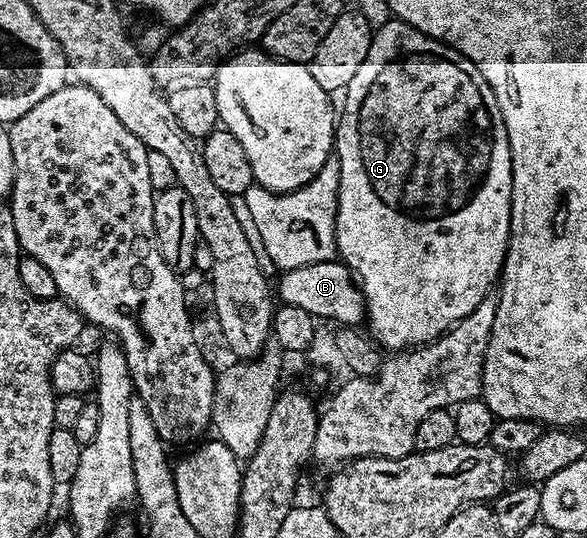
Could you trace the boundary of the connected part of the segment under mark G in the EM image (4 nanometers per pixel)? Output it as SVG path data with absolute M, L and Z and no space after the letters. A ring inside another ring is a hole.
M391 20L387 24L376 27L371 40L371 48L367 48L367 60L363 60L363 64L359 64L359 72L355 72L355 76L351 76L351 84L345 87L343 97L345 97L345 103L339 106L339 117L335 122L335 154L336 157L341 159L341 183L339 184L339 200L337 201L337 252L340 261L354 271L359 279L361 292L365 296L367 330L373 341L377 343L378 347L384 348L386 351L389 349L389 352L404 352L423 346L427 342L435 341L455 324L459 324L459 320L471 316L471 312L475 312L475 308L479 308L483 299L490 297L492 290L489 289L492 286L494 289L495 283L501 277L501 265L505 263L505 253L509 247L509 225L511 224L511 148L507 140L507 128L503 124L503 116L499 112L495 92L487 84L481 70L475 68L475 64L471 60L467 60L453 47L446 46L445 43L437 41L436 38L428 38L423 32L419 32L415 27L400 20Z

